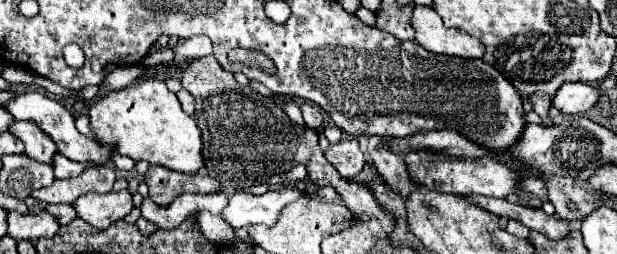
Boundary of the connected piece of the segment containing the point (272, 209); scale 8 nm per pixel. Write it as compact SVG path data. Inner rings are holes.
M291 185L285 189L275 189L267 191L263 195L249 195L243 191L237 191L235 195L229 197L229 205L223 209L223 221L227 221L231 227L243 227L247 223L263 223L263 225L273 225L281 217L281 211L297 201L309 197L307 191Z

